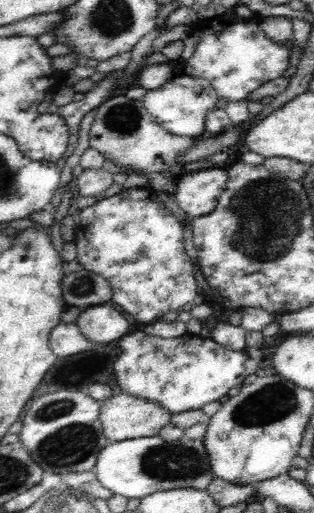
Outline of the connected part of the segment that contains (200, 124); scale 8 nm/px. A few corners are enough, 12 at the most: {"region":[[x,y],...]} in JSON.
{"region":[[182,73],[148,91],[150,117],[177,137],[206,133],[208,81]]}

